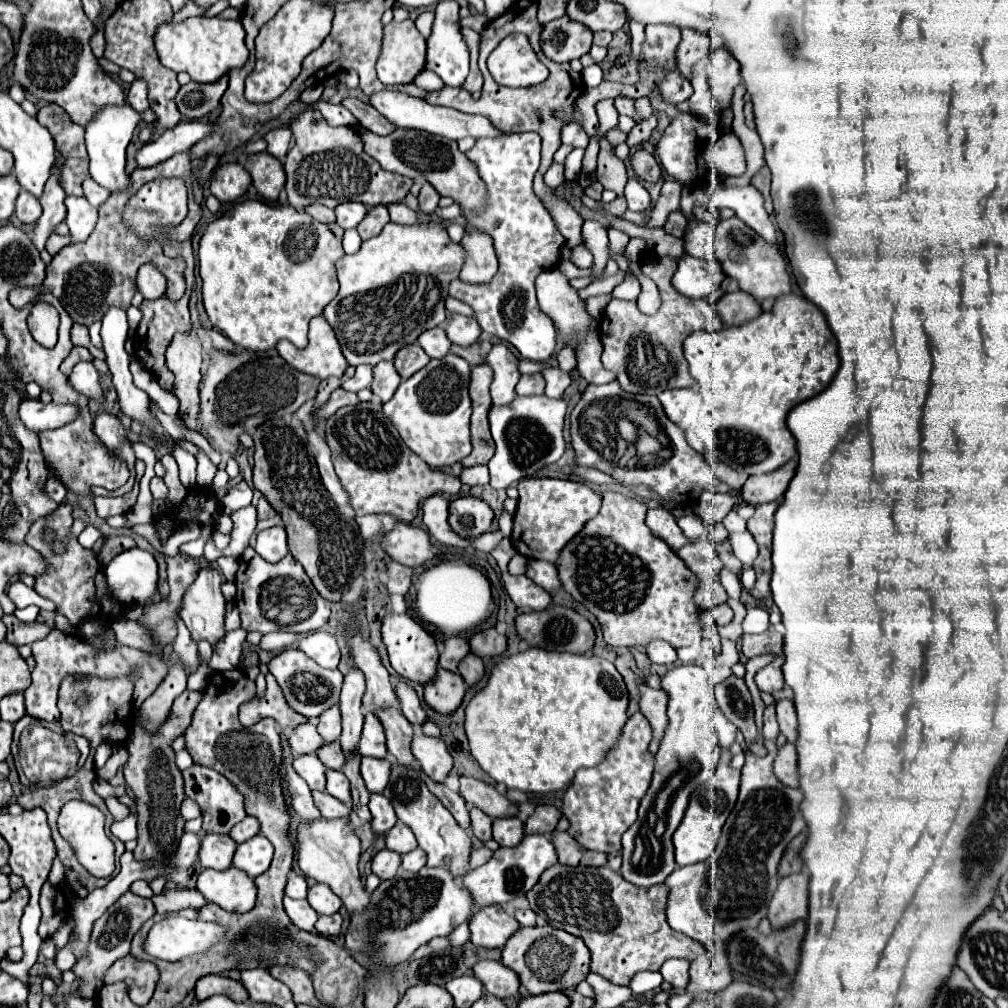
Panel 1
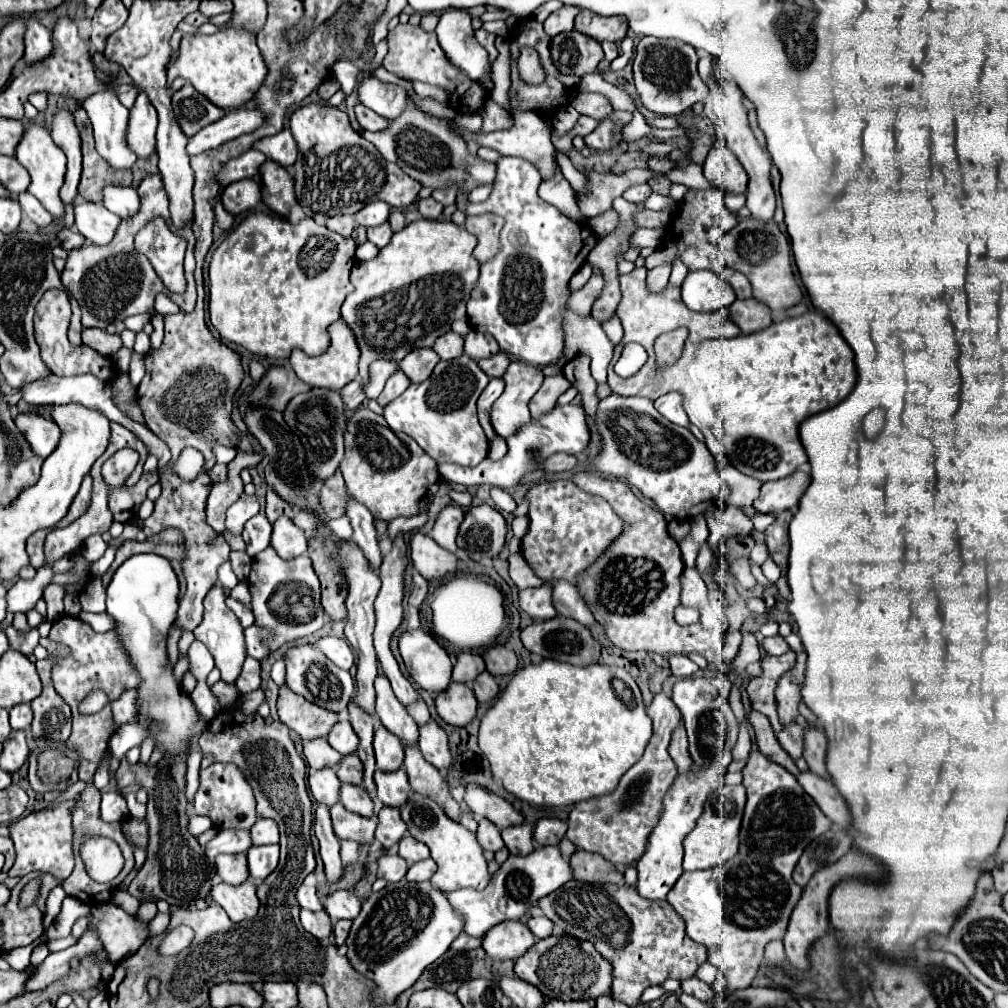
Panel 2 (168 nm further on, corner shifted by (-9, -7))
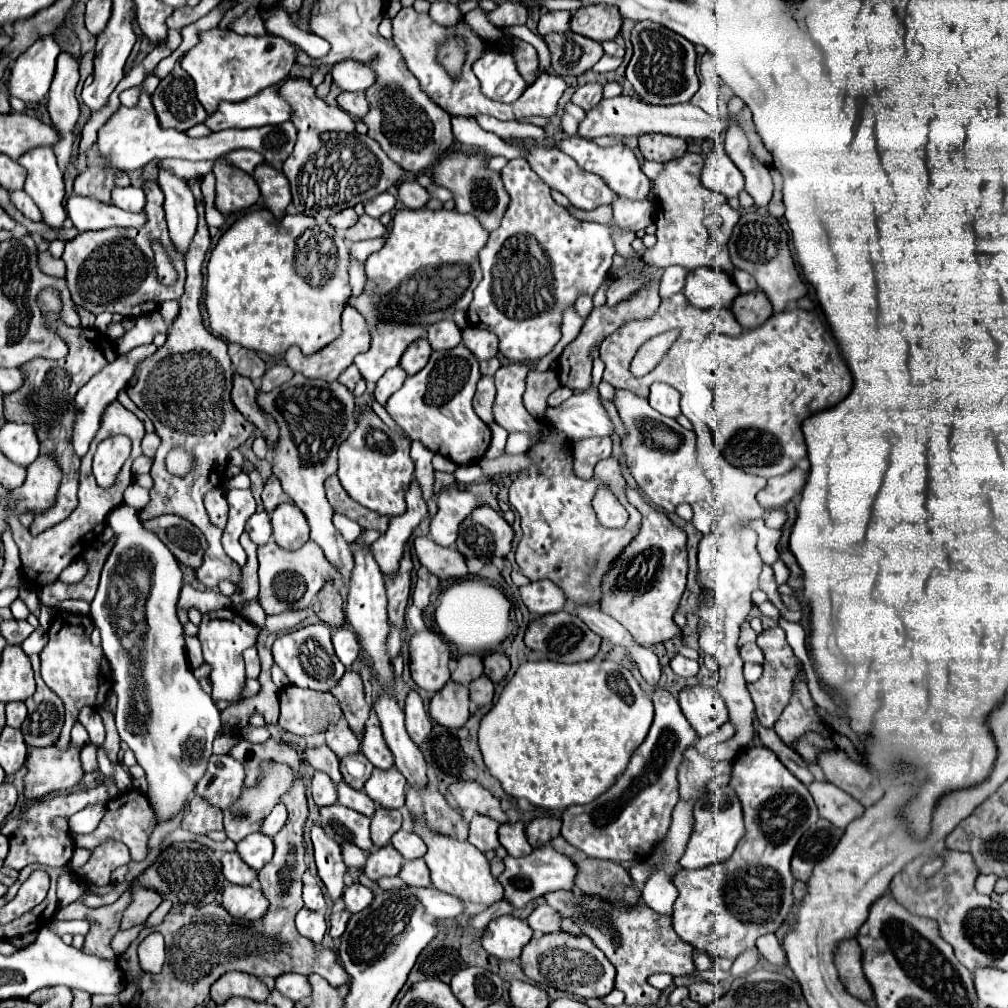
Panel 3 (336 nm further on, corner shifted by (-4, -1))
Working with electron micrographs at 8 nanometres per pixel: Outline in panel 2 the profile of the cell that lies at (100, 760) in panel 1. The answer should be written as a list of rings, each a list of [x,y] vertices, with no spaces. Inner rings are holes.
[[[134,555],[124,565],[118,567],[114,573],[108,589],[106,589],[106,613],[116,619],[116,633],[120,635],[120,641],[124,647],[128,647],[132,663],[142,675],[140,693],[144,699],[144,705],[138,711],[138,721],[134,725],[120,725],[116,735],[108,741],[108,753],[118,759],[118,753],[126,753],[128,749],[136,747],[146,739],[150,729],[144,729],[140,725],[142,713],[148,711],[150,721],[158,723],[158,729],[154,731],[156,741],[166,747],[172,755],[184,755],[186,743],[196,735],[202,733],[206,725],[200,723],[190,697],[184,697],[180,693],[180,687],[174,681],[172,669],[168,669],[166,659],[166,637],[168,631],[176,619],[178,611],[178,579],[172,571],[172,565],[168,559],[160,555]]]

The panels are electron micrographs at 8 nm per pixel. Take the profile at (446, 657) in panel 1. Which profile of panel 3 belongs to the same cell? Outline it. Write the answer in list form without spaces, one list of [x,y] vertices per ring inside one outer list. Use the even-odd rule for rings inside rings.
[[[463,655],[457,659],[457,669],[451,675],[451,681],[469,685],[483,675],[483,659],[479,655]]]

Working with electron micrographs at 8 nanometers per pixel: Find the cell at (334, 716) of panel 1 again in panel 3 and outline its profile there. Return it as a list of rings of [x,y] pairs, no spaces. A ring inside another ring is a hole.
[[[341,719],[337,725],[329,727],[325,731],[325,737],[327,737],[327,745],[329,749],[341,759],[345,755],[353,755],[353,753],[359,753],[359,739],[357,735],[349,729],[349,725]]]

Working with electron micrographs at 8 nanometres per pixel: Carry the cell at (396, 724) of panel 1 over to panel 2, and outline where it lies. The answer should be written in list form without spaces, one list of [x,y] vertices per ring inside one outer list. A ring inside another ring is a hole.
[[[418,743],[412,745],[404,745],[404,769],[408,773],[410,785],[414,791],[434,799],[436,803],[440,803],[440,807],[448,813],[448,817],[460,825],[464,825],[470,831],[476,831],[478,823],[474,821],[474,817],[470,813],[464,813],[460,809],[460,803],[456,803],[448,791],[448,783],[446,779],[440,775],[440,771],[432,765],[428,765],[428,761],[422,759]]]

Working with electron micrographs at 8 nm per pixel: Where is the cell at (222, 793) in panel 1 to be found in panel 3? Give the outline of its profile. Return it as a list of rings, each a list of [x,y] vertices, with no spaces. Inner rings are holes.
[[[213,755],[205,777],[199,781],[195,793],[207,797],[215,807],[225,809],[243,791],[245,771],[239,761],[231,755]]]

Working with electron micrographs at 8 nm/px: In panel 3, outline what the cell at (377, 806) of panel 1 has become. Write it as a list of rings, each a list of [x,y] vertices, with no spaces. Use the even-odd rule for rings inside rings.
[[[377,809],[371,817],[371,837],[375,847],[385,847],[401,829],[401,813],[395,809]]]

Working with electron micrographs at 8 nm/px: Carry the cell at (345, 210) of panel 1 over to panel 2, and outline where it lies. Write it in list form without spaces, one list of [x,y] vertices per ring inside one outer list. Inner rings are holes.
[[[368,203],[368,207],[360,209],[356,215],[354,215],[354,221],[356,225],[362,225],[362,227],[376,227],[380,223],[384,223],[390,215],[390,207],[386,203]]]

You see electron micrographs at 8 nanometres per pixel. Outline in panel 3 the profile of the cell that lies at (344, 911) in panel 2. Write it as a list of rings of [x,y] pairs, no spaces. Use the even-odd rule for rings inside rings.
[[[353,883],[351,887],[345,889],[343,901],[345,901],[345,909],[347,909],[349,913],[359,913],[359,911],[363,911],[365,907],[371,905],[373,893],[371,893],[371,889],[367,889],[365,885]]]

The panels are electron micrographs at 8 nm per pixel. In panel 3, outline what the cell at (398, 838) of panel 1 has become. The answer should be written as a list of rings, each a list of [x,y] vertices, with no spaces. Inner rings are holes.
[[[405,829],[397,831],[393,835],[391,843],[405,859],[417,859],[417,857],[423,857],[427,853],[427,847],[425,847],[423,839],[413,831],[405,831]]]

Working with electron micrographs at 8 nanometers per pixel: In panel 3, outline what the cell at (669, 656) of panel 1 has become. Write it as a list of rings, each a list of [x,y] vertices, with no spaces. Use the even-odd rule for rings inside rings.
[[[675,655],[671,659],[671,669],[679,675],[679,677],[695,677],[699,673],[699,663],[693,659],[687,659],[683,655]]]

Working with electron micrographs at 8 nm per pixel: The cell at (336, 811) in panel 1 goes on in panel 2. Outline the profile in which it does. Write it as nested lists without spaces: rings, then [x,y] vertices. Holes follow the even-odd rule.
[[[336,803],[330,807],[330,815],[332,815],[332,825],[334,825],[334,831],[340,839],[352,839],[352,841],[364,841],[364,835],[362,827],[366,823],[364,817],[344,809],[342,803]]]

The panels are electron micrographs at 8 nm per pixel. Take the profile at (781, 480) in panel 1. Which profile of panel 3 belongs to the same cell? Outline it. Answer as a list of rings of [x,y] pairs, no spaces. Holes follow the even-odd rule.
[[[795,467],[791,473],[785,473],[783,477],[769,479],[767,487],[759,493],[757,501],[765,509],[777,509],[789,503],[795,495],[799,495],[803,487],[805,487],[805,473]]]

